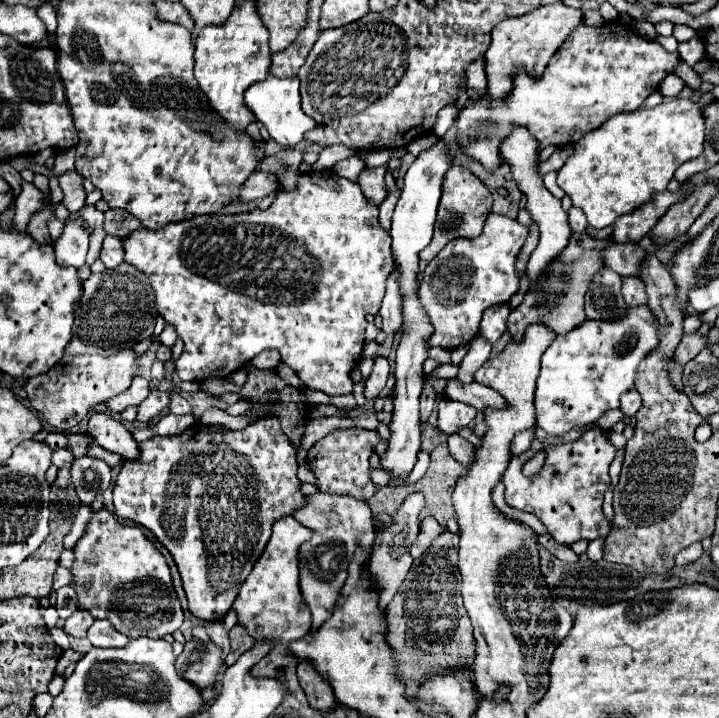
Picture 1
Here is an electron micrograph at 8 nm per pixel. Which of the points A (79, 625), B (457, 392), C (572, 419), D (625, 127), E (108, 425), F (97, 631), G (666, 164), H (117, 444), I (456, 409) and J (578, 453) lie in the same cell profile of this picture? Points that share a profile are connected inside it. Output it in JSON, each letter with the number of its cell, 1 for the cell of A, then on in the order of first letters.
{"A":1,"B":2,"C":3,"D":4,"E":5,"F":6,"G":4,"H":5,"I":7,"J":8}

